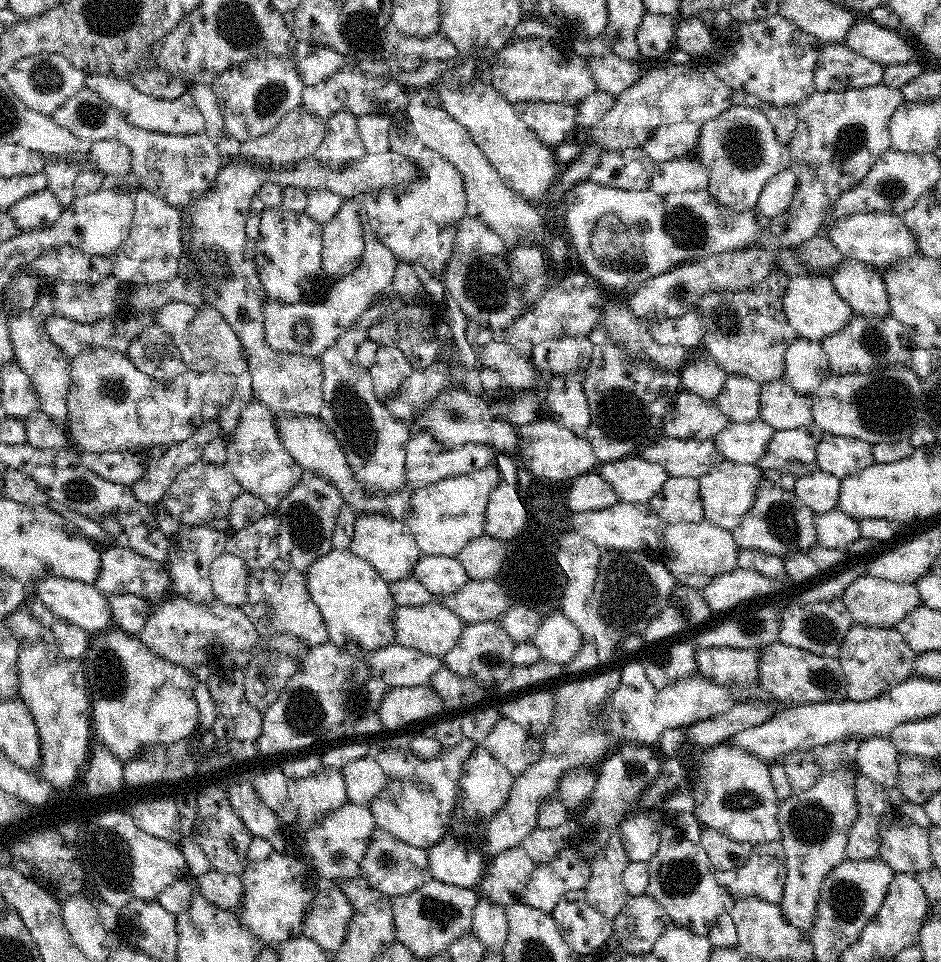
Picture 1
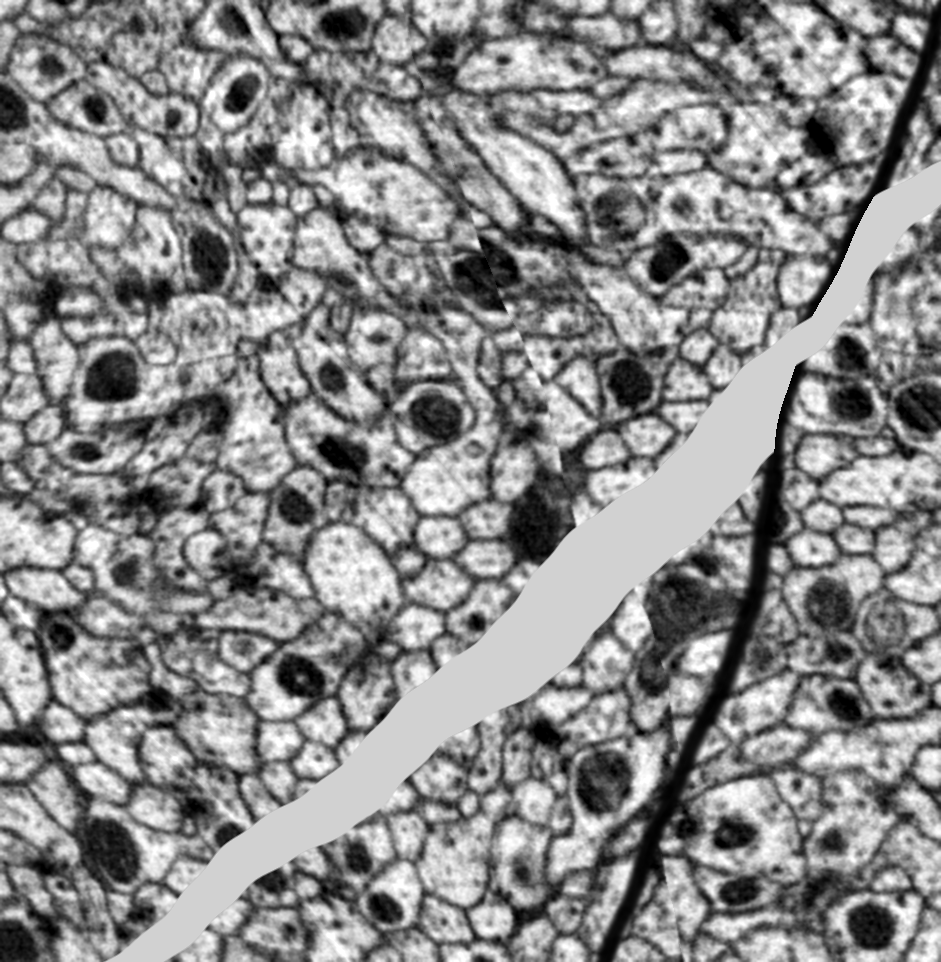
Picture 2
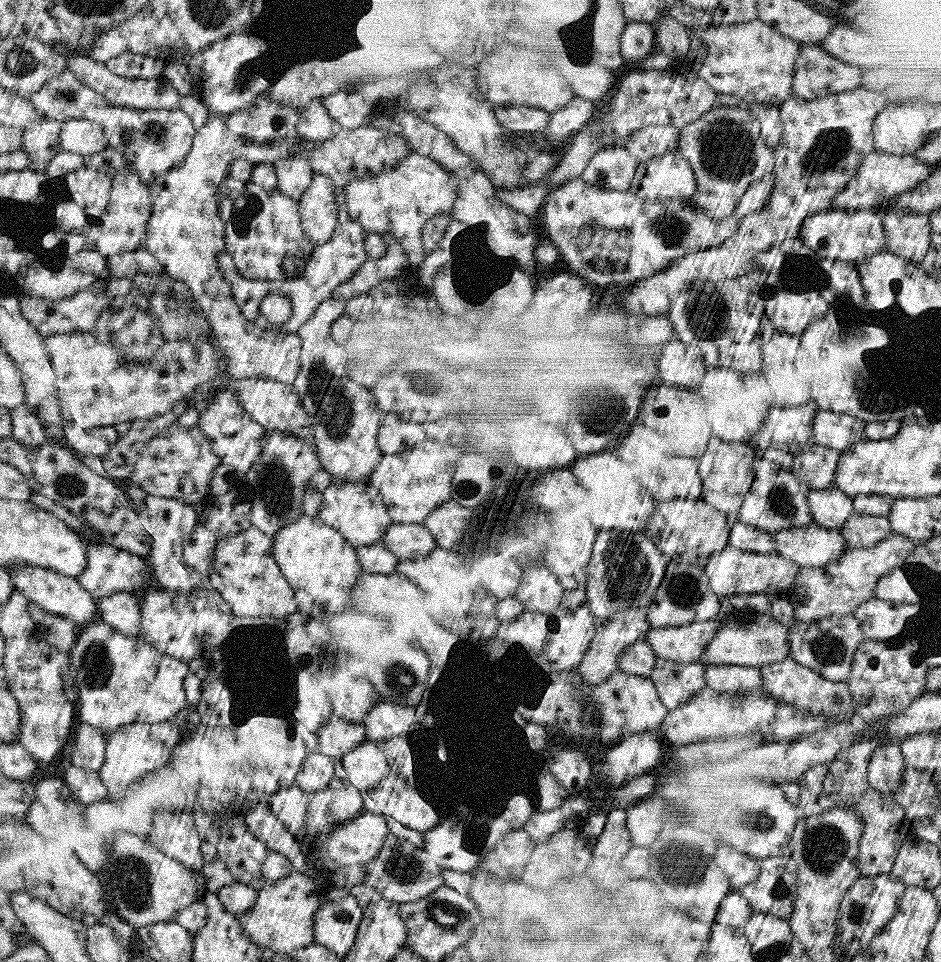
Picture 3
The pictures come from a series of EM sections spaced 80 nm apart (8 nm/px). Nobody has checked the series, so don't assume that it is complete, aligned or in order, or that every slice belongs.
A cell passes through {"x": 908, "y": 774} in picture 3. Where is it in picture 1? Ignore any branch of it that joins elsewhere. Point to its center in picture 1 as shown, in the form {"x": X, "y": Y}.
{"x": 918, "y": 779}

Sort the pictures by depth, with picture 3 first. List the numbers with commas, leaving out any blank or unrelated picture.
3, 1, 2

